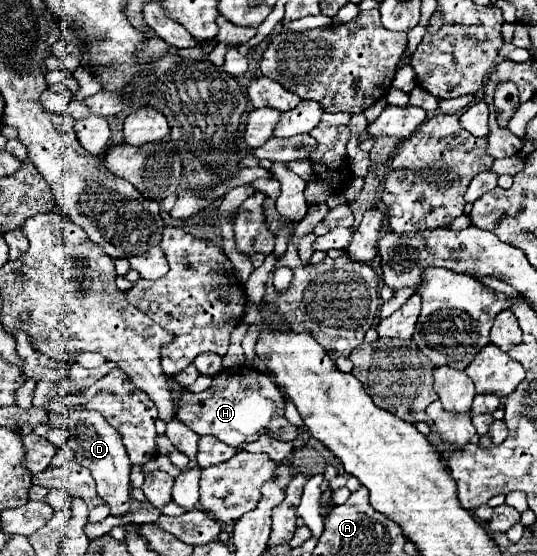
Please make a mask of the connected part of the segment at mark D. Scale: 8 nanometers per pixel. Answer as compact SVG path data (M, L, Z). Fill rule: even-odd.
M76 410L72 414L62 415L64 428L68 428L70 438L68 446L74 450L76 462L84 468L90 470L98 496L110 506L112 516L124 516L130 512L130 458L126 454L126 448L118 436L118 432L98 414L98 412L88 412L88 410Z

